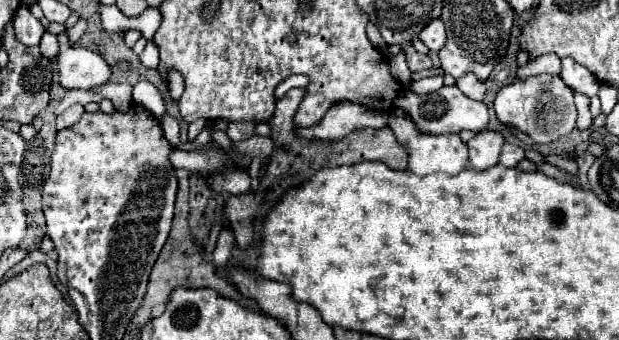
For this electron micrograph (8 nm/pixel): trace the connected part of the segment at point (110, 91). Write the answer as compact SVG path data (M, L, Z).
M105 83L97 86L97 88L89 88L95 94L101 94L103 98L111 100L115 110L127 110L131 104L131 85L118 83Z

